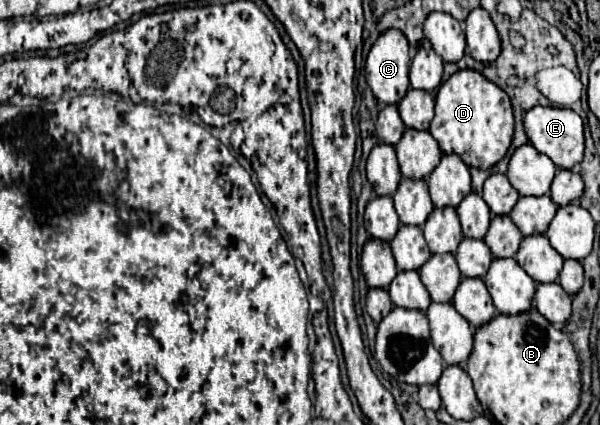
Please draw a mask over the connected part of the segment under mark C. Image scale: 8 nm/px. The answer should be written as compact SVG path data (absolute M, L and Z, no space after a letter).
M389 28L385 32L379 34L379 38L375 40L375 44L369 50L367 62L365 62L365 76L367 76L367 84L373 90L373 96L381 102L381 104L397 104L403 94L409 90L409 42L405 38L405 34L397 28Z

